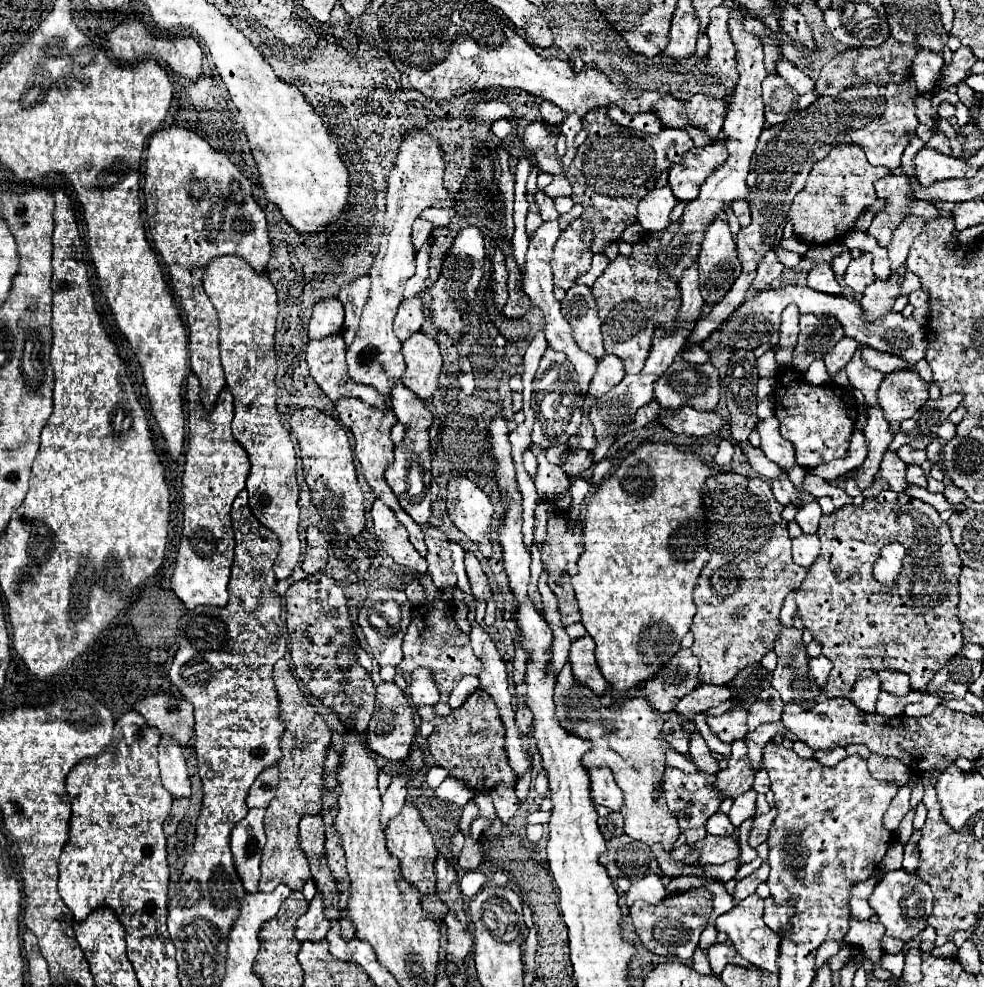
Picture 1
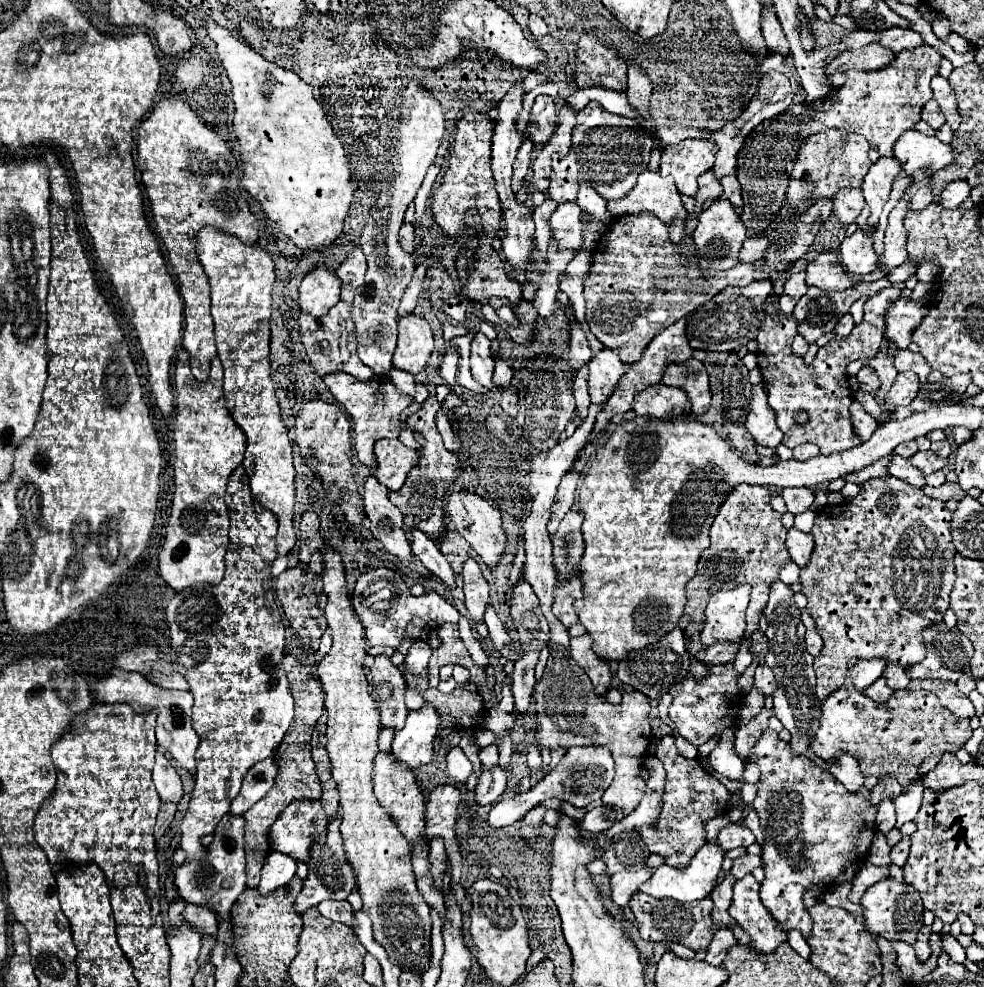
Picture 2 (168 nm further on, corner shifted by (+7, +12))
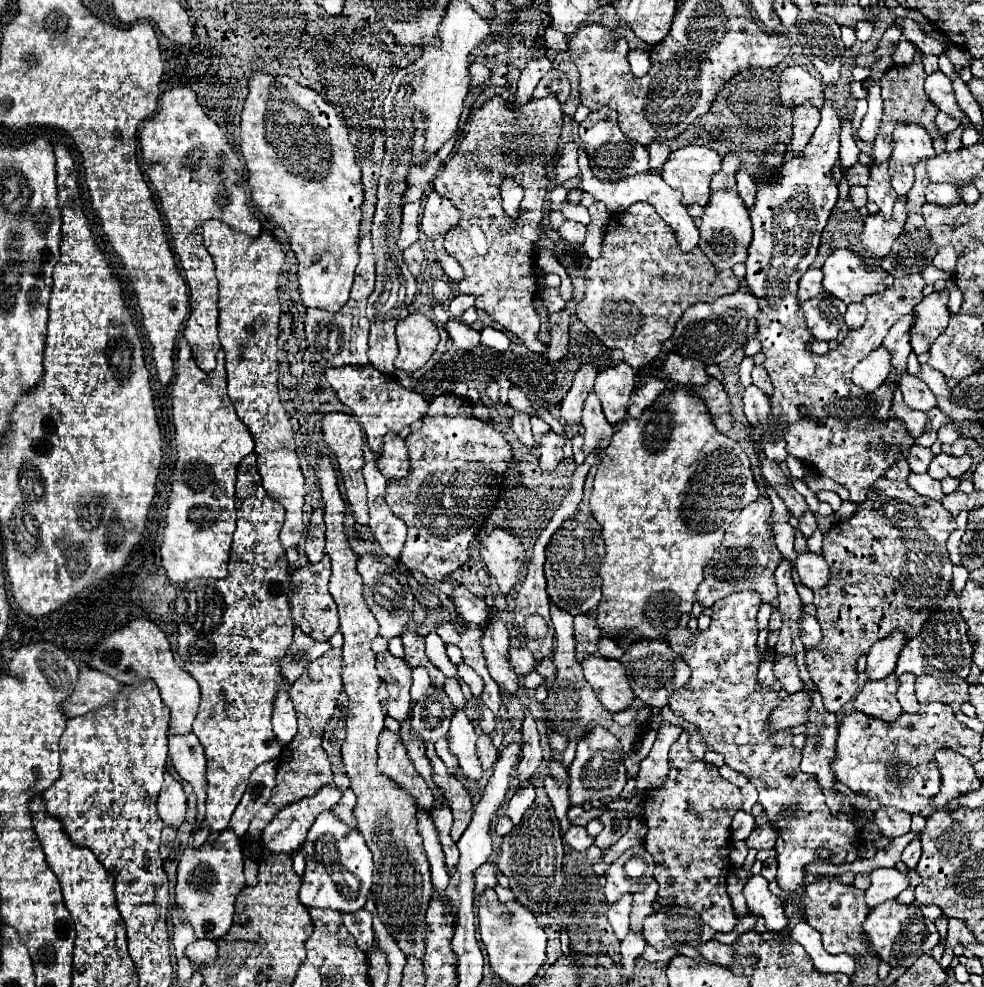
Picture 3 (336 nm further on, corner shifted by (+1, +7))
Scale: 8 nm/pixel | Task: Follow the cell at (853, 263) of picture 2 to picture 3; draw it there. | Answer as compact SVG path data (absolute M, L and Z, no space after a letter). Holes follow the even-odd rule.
M900 196L896 200L890 220L884 220L884 216L880 212L876 216L868 216L864 220L864 230L860 234L860 240L862 240L864 250L872 254L868 260L872 260L872 262L882 260L884 254L888 254L892 242L900 236L902 224L904 224L904 218L906 218L904 202L906 202L904 196Z

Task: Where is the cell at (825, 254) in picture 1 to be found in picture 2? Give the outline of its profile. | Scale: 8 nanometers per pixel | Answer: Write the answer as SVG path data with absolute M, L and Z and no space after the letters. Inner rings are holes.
M822 253L812 263L808 263L806 269L808 285L826 289L826 291L844 291L854 287L858 281L850 277L836 253Z

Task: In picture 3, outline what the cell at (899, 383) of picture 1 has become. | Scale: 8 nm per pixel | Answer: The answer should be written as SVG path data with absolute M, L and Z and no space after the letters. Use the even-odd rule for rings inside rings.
M902 374L900 382L898 382L904 402L914 408L914 410L922 410L928 412L930 408L936 406L936 398L934 394L928 390L928 386L924 386L924 382L920 382L916 376L912 374Z

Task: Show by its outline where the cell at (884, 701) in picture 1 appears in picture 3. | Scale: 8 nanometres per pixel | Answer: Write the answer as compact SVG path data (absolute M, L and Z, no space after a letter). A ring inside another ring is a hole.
M894 674L876 682L866 682L862 692L856 696L854 706L864 714L874 714L874 718L884 718L892 722L902 712L896 700L896 690L898 690L898 678Z

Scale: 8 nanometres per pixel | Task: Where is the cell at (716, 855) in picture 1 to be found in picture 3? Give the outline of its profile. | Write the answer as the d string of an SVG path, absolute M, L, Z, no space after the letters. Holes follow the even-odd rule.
M772 824L758 826L744 842L748 848L754 848L754 850L770 850L774 848L774 842L776 842L776 828Z

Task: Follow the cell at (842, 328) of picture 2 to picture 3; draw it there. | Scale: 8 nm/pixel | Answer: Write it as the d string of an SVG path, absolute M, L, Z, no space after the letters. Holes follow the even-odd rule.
M850 304L848 312L846 312L846 324L850 330L860 328L866 320L866 308L862 304Z

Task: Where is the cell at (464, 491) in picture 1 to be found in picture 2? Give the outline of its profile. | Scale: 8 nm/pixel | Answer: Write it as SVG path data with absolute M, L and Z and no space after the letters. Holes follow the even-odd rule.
M452 493L450 497L446 497L446 515L448 519L454 523L456 531L472 545L472 549L482 557L482 561L494 569L500 561L500 555L504 553L504 547L506 547L506 533L504 533L504 527L502 527L502 519L500 519L500 513L488 503L484 501L482 497L474 495L474 493Z

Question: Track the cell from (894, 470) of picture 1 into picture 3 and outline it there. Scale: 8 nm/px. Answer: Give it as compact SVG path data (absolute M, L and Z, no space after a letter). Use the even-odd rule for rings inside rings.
M910 472L908 474L908 486L914 488L918 494L928 496L932 500L942 500L942 496L944 496L944 492L940 490L940 482L930 478L928 474L914 474L914 472Z

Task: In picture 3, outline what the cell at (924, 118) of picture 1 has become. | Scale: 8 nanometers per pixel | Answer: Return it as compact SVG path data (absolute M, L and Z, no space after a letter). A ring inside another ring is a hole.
M938 112L938 116L936 116L936 128L938 128L942 134L950 134L950 132L954 132L958 126L960 126L960 122L956 122L954 118L950 118L950 116L944 114L944 112Z

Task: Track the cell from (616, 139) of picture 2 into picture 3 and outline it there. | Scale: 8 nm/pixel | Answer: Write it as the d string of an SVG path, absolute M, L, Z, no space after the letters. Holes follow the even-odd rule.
M600 108L598 112L590 112L588 118L578 126L578 136L580 136L580 146L586 150L588 160L590 160L590 170L594 176L602 182L616 182L626 176L632 176L636 172L648 172L648 148L644 148L636 140L628 140L624 132L618 126L618 114L612 108Z

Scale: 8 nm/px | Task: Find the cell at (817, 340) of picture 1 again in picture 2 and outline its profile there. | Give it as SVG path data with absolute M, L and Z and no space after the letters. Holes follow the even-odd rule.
M884 277L874 283L858 283L840 293L826 293L818 287L810 287L804 297L794 307L794 317L798 319L798 333L808 341L816 343L822 335L834 331L838 319L850 309L850 305L862 295L874 295L878 289L886 287L890 281Z

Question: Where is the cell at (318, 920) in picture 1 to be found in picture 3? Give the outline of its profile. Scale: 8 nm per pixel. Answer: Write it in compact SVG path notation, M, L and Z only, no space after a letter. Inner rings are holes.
M332 812L320 814L308 830L304 842L306 850L306 872L302 876L300 902L306 908L330 908L330 910L360 910L366 902L366 894L372 886L372 852L358 830L348 828Z

